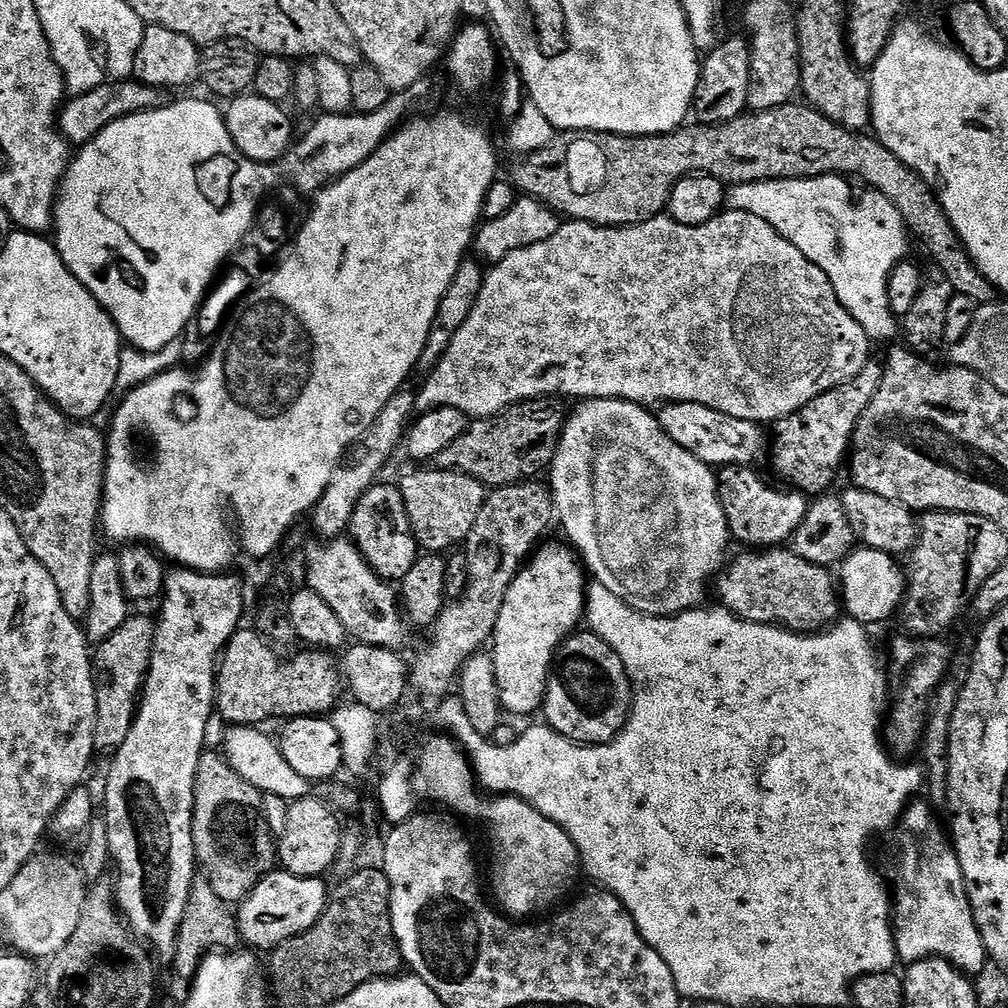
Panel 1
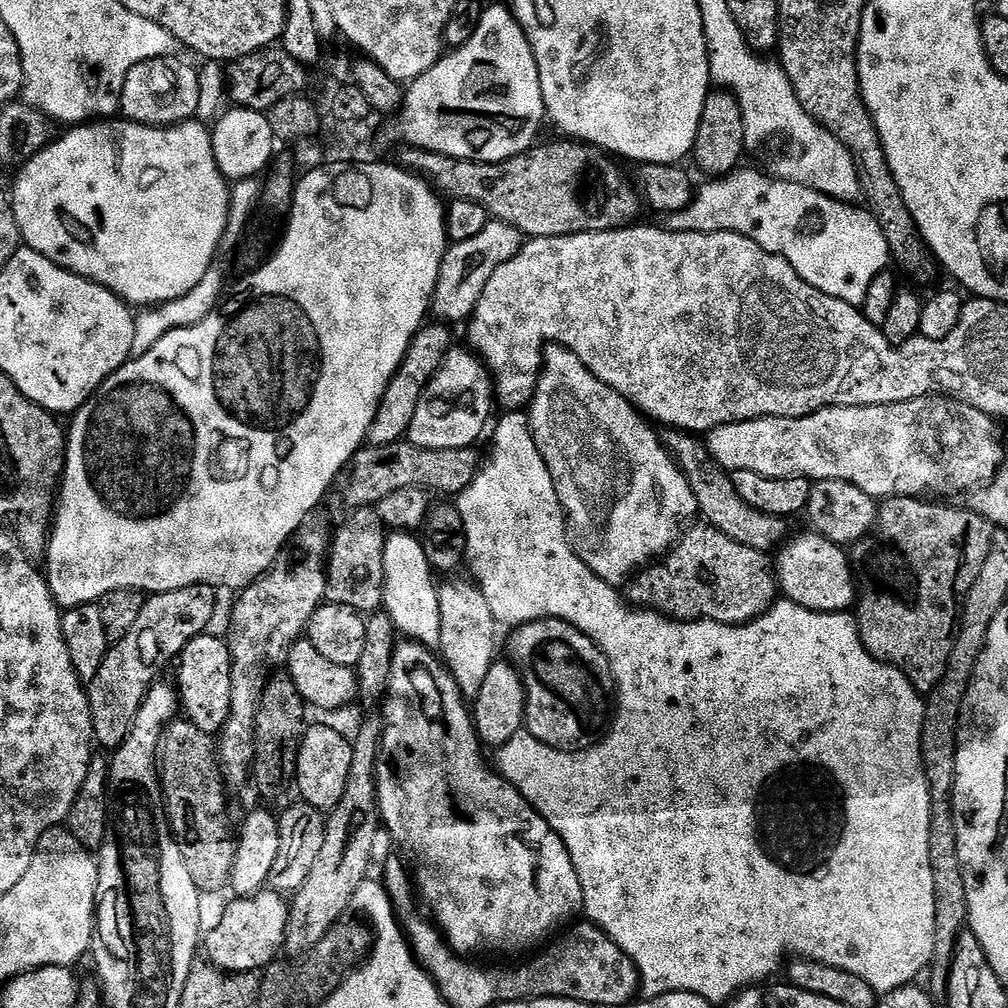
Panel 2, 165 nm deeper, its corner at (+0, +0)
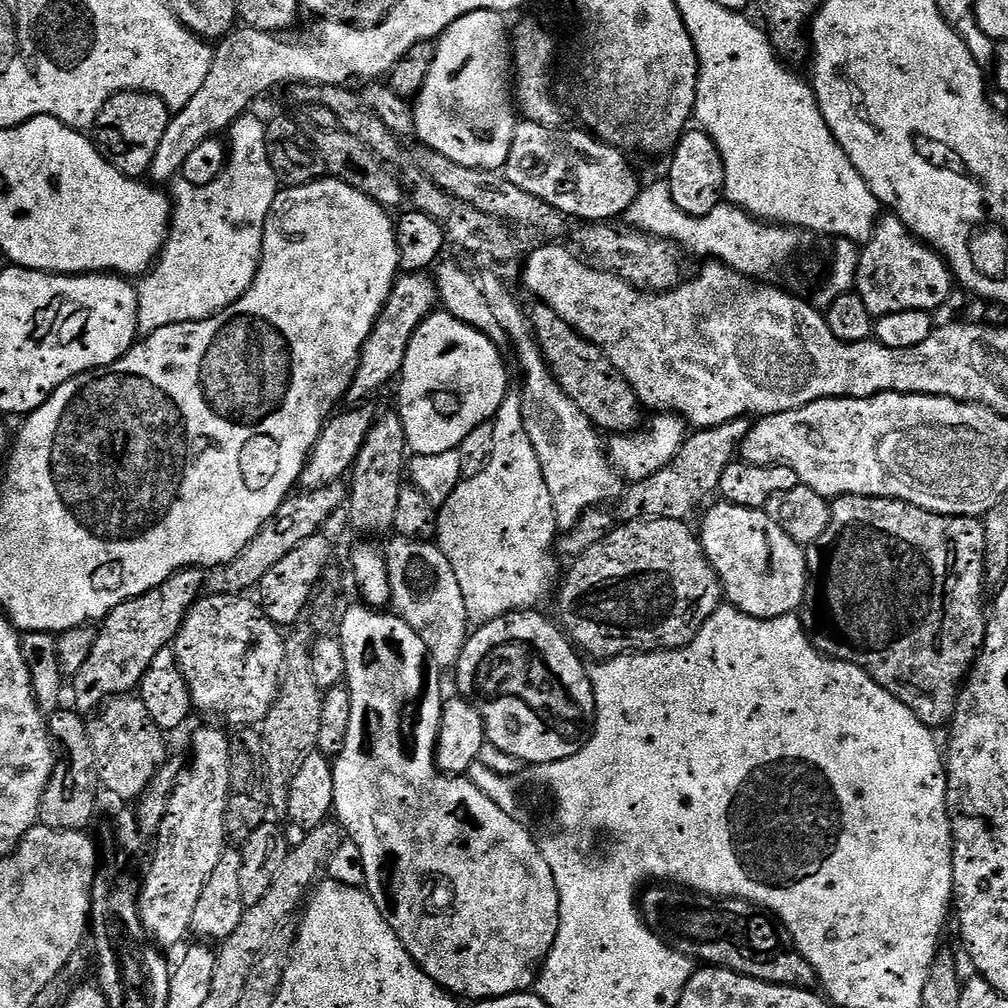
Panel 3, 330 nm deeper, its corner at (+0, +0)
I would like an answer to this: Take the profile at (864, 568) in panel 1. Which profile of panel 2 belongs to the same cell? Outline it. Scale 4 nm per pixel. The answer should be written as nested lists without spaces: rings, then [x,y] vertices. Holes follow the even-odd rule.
[[[807,531],[801,536],[793,535],[775,553],[774,575],[783,599],[793,600],[811,612],[848,612],[858,596],[849,553],[819,532]]]

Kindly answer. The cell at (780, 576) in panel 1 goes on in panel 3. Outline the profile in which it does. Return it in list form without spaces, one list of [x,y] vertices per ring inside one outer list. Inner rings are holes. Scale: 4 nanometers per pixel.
[[[629,520],[613,527],[606,538],[575,557],[573,564],[576,565],[568,576],[560,604],[568,615],[566,628],[571,639],[585,653],[600,656],[596,658],[611,658],[633,652],[679,648],[700,633],[721,603],[722,584],[704,552],[697,529],[690,525],[682,520]]]

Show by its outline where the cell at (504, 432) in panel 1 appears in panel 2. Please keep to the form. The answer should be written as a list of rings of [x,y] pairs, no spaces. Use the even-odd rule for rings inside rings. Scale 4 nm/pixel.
[[[402,439],[397,444],[373,444],[361,447],[352,457],[347,469],[348,485],[344,488],[344,500],[349,509],[375,506],[388,494],[407,488],[425,489],[429,493],[441,492],[441,497],[455,498],[466,486],[470,486],[478,471],[475,447],[454,450],[430,450]]]

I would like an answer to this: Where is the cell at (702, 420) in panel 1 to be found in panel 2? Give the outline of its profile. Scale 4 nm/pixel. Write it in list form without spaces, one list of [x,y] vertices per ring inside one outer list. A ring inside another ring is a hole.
[[[923,396],[917,400],[907,400],[901,404],[879,404],[878,406],[862,406],[861,408],[823,408],[809,416],[802,418],[778,418],[777,416],[763,416],[761,420],[747,420],[746,422],[734,422],[723,424],[707,433],[706,443],[712,459],[723,466],[725,472],[731,474],[738,470],[754,470],[754,474],[762,474],[766,478],[788,479],[789,476],[807,476],[809,480],[845,480],[858,490],[873,498],[891,498],[893,496],[923,497],[924,491],[928,492],[961,492],[967,494],[973,488],[981,487],[995,480],[997,472],[1000,471],[1004,460],[1004,444],[996,433],[997,421],[971,408],[969,404],[963,404],[960,400],[953,400],[951,396]]]

